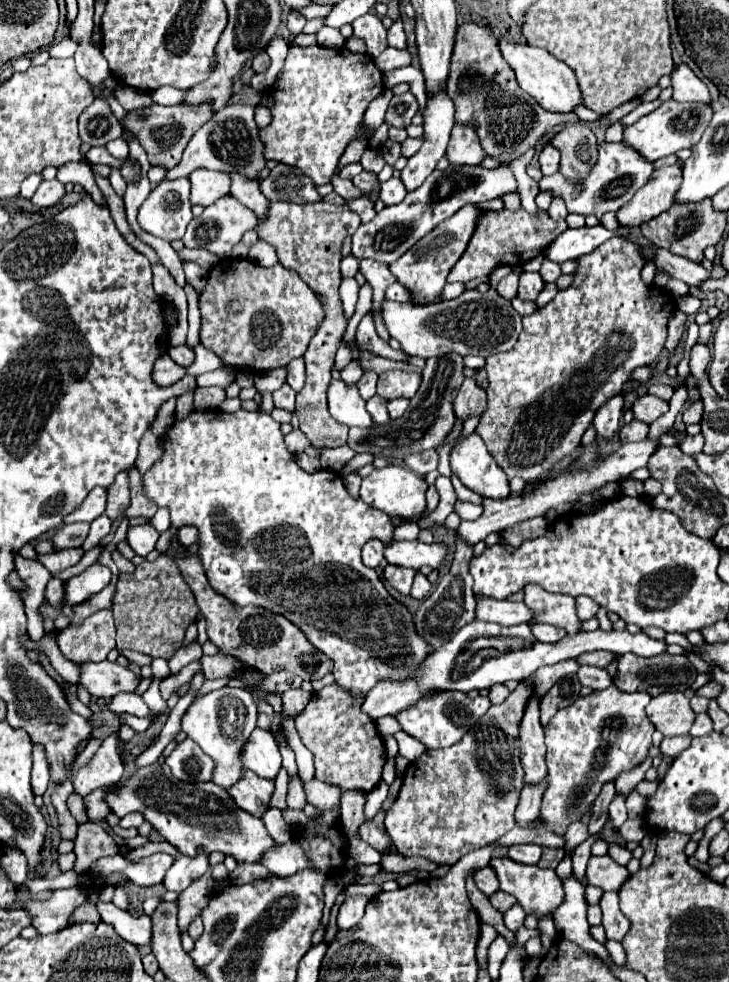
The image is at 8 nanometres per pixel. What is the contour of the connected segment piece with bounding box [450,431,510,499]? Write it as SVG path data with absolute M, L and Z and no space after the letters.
M476 431L454 445L450 451L450 469L468 489L482 497L498 499L510 495L506 473L496 465Z

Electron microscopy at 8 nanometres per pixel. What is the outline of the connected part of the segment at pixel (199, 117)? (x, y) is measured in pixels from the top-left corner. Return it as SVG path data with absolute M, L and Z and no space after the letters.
M202 103L198 107L194 105L174 105L174 107L162 107L162 105L152 105L152 107L144 107L138 111L130 111L128 117L124 119L126 129L130 129L138 141L142 143L144 151L148 153L148 159L152 165L162 165L166 169L172 169L174 165L180 163L182 151L186 147L186 143L190 141L190 137L204 125L208 123L208 119L214 115L214 107L210 107L210 103Z

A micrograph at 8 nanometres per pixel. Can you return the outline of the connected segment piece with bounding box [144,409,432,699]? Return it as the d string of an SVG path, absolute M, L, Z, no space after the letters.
M192 411L186 419L182 421L174 421L174 425L168 431L168 437L164 439L164 455L158 463L154 463L154 467L144 473L144 487L146 487L146 495L150 499L154 499L160 507L166 505L170 507L170 517L172 517L172 501L174 501L174 517L178 521L178 525L196 525L200 531L200 559L202 565L206 569L206 577L208 583L212 585L212 589L220 595L224 595L226 599L230 599L234 605L238 607L246 607L246 605L256 605L256 607L264 607L272 613L278 613L282 617L286 617L288 621L292 621L304 635L306 639L310 639L310 643L314 647L318 647L318 651L322 651L328 659L332 659L334 663L334 679L336 683L352 693L358 699L366 697L366 691L370 691L370 687L374 687L374 683L378 683L378 679L394 679L394 683L404 683L406 679L410 679L414 675L414 671L422 665L422 659L426 659L426 655L430 655L430 645L426 641L422 641L422 635L416 631L414 627L414 613L402 605L400 601L396 601L388 589L384 587L384 583L380 581L376 569L368 569L362 559L360 559L360 549L368 539L382 539L384 543L388 543L388 539L392 539L392 529L394 525L390 523L390 517L384 511L378 511L366 503L362 503L360 499L354 499L346 487L344 481L338 473L328 471L328 469L320 469L314 473L306 473L304 469L298 467L296 457L286 449L284 445L284 435L280 433L280 423L276 423L270 415L262 415L262 413L250 413L250 411L236 411L236 413L222 413L222 411Z

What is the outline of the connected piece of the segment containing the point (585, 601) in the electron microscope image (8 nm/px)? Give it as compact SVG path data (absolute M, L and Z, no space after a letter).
M576 597L576 611L578 611L580 621L588 621L588 619L596 617L598 609L600 607L590 597Z

